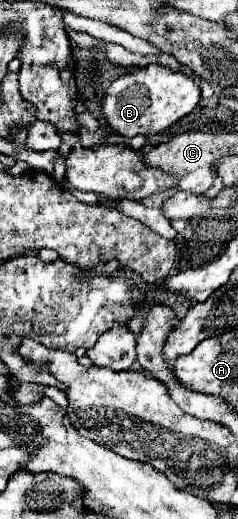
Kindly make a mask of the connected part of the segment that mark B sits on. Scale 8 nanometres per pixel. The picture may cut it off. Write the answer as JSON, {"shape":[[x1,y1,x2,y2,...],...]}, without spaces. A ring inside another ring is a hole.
{"shape":[[161,65,141,67,137,73,129,73,113,81,103,99,103,115,111,129,119,135,135,137,135,135,155,135,171,127,181,117,189,115,199,103,201,91,193,77,173,71]]}

